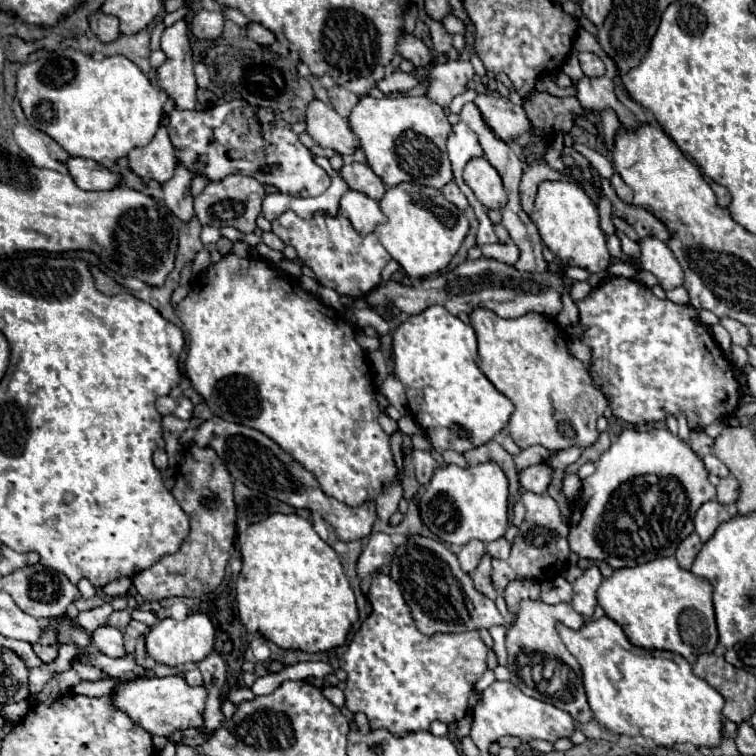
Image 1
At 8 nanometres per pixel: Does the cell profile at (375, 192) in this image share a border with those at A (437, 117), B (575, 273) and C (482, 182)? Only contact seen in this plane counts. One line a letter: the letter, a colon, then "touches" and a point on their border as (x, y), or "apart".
A: touches (376, 175)
B: apart
C: apart

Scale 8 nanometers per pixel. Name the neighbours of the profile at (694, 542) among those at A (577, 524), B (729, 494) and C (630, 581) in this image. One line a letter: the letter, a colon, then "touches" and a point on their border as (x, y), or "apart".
A: touches (681, 542)
B: apart
C: touches (679, 564)

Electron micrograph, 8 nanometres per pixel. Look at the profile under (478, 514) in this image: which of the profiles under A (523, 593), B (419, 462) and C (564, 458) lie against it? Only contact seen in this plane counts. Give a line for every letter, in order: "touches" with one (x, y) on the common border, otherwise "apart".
A: apart
B: touches (432, 476)
C: apart

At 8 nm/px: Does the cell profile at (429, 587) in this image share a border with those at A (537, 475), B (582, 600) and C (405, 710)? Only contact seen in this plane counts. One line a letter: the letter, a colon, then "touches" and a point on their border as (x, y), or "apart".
A: apart
B: apart
C: touches (413, 617)

